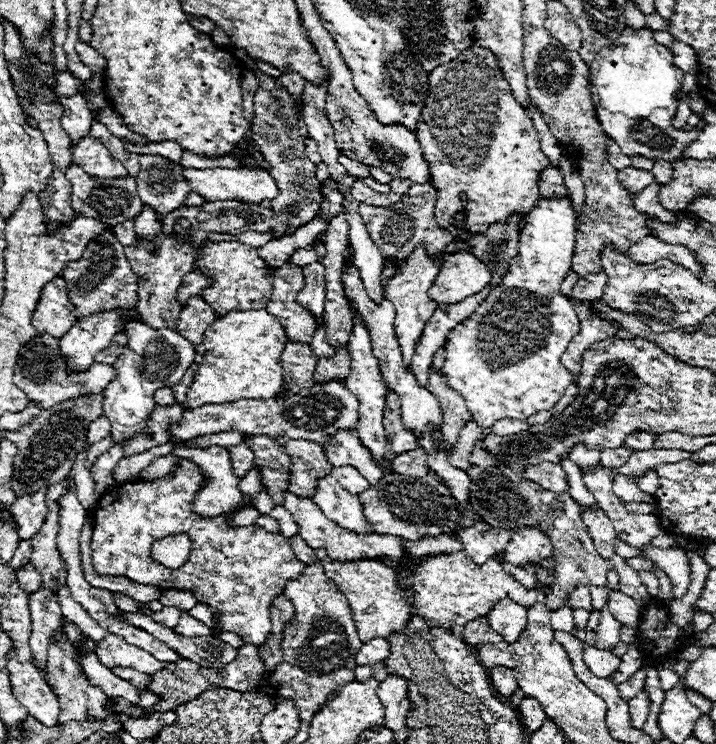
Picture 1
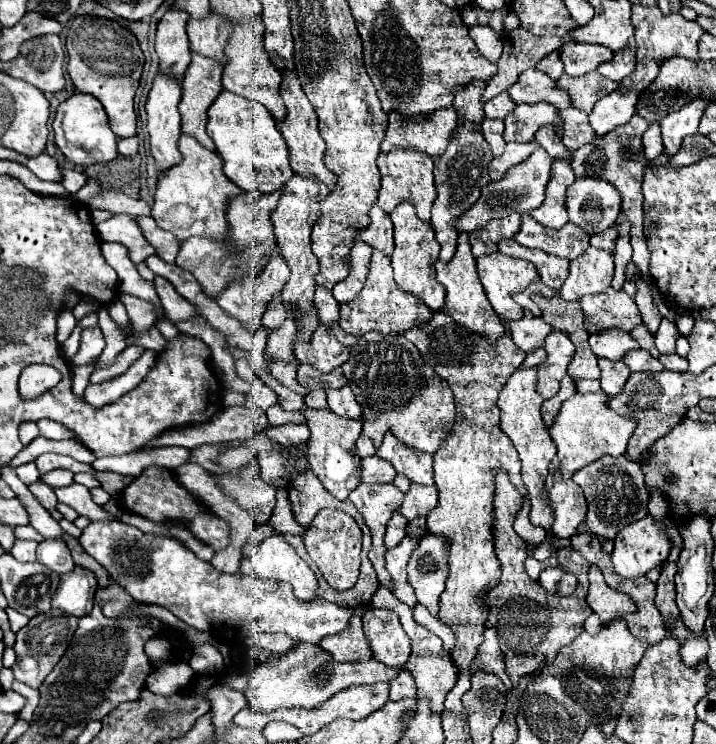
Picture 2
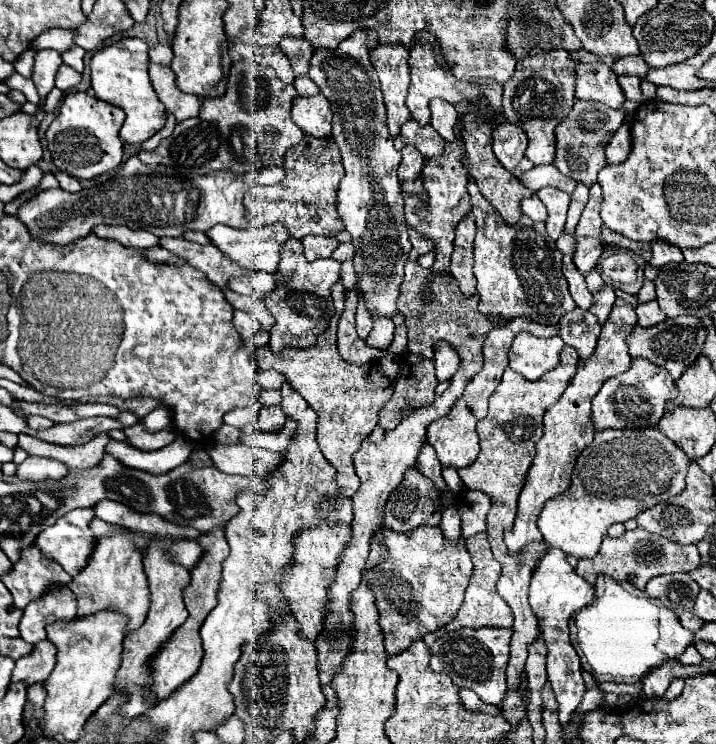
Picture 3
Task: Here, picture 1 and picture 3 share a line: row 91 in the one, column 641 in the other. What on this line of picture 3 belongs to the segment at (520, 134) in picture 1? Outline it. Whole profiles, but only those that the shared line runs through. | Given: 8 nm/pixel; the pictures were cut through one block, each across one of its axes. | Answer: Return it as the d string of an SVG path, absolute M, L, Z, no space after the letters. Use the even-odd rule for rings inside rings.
M658 428L602 430L578 456L570 488L544 504L538 528L550 546L576 558L594 558L612 524L626 522L638 512L680 494L688 464L690 458Z

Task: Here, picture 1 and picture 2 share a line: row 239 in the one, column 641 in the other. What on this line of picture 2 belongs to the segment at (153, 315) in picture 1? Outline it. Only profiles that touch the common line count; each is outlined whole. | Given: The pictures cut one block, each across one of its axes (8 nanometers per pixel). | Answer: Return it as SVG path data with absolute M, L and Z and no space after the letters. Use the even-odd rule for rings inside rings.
M634 114L630 118L628 124L622 124L618 126L614 132L608 132L606 136L600 136L596 138L594 142L582 146L578 150L578 160L576 160L576 154L574 154L574 160L572 160L572 170L578 178L600 178L600 180L606 180L610 184L614 184L614 188L622 194L622 204L624 204L624 212L628 214L630 222L632 222L632 248L634 248L634 256L632 256L632 262L640 268L640 272L643 274L643 279L646 282L646 286L650 288L652 296L654 296L654 304L658 306L660 310L660 316L664 316L666 320L670 322L676 322L676 312L672 308L672 304L660 294L660 290L656 288L654 284L654 278L648 270L650 266L650 250L646 248L646 240L642 236L644 232L644 212L642 212L642 176L644 176L644 166L646 166L646 158L642 156L642 134L644 130L650 126L650 122L642 120L638 114Z

